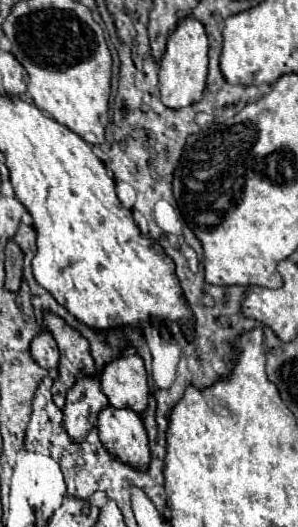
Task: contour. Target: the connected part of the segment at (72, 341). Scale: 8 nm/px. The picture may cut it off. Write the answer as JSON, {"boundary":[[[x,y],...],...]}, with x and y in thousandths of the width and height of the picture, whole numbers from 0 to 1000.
{"boundary":[[[154,594],[148,613],[201,658],[201,696],[195,696],[195,719],[174,731],[174,753],[181,753],[181,769],[208,776],[221,761],[221,746],[248,731],[255,715],[268,708],[309,715],[322,708],[322,696],[302,677],[295,647],[255,624],[228,620],[215,605],[201,605],[181,594]]]}

